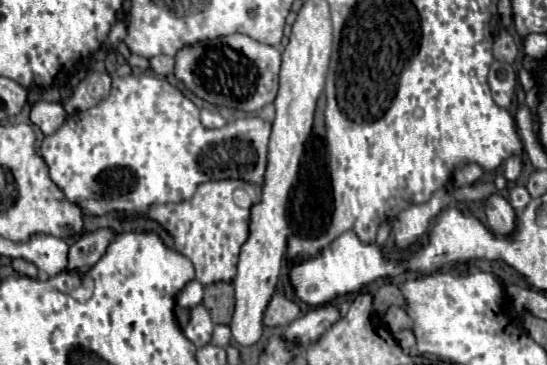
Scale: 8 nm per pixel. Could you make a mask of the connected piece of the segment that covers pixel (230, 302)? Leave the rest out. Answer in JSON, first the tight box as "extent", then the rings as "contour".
{"extent":[204,282,234,324],"contour":[[[228,282],[208,284],[204,288],[204,306],[212,316],[214,324],[230,324],[234,310],[234,286]]]}

